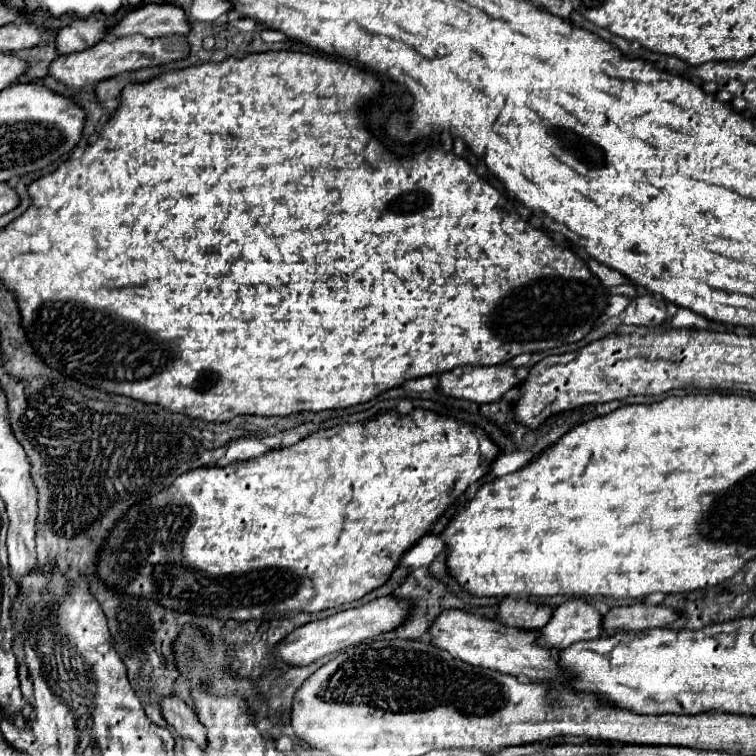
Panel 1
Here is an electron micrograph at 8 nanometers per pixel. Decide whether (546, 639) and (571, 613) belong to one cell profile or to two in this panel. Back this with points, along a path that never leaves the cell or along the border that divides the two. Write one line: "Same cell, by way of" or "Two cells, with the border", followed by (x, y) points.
Same cell, by way of (559, 624)

